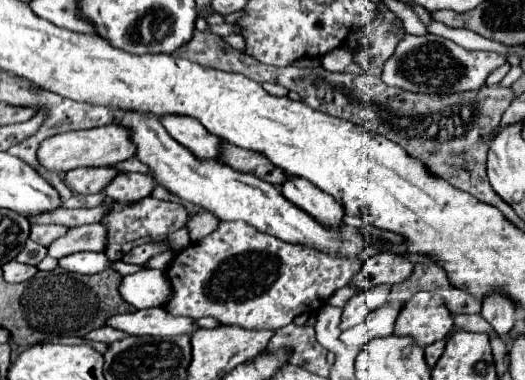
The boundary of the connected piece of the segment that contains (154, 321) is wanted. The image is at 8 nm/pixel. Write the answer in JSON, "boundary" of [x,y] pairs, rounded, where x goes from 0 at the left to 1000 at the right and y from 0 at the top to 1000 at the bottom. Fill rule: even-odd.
{"boundary":[[[280,811],[253,826],[219,826],[204,837],[200,858],[230,868],[246,884],[364,884],[375,868],[368,842],[352,832],[326,832],[310,811]]]}

